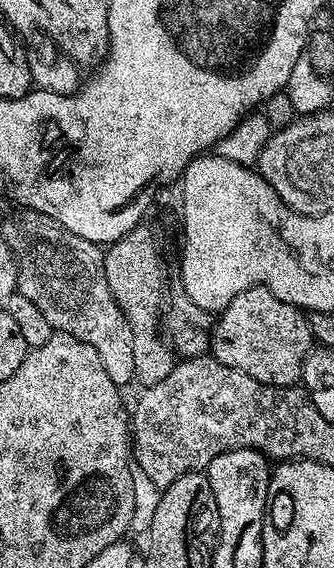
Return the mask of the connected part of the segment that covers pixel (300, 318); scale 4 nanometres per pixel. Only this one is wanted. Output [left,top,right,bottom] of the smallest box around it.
[210,287,314,387]

